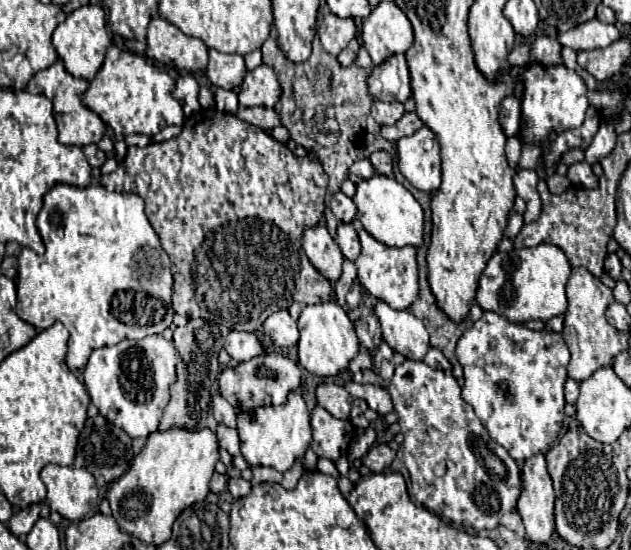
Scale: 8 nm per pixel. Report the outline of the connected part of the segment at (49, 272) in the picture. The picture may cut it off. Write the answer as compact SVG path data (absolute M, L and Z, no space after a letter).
M56 185L44 195L44 205L38 213L36 227L46 245L46 253L20 253L16 277L16 313L22 321L34 325L38 331L54 325L56 321L64 323L64 327L70 331L66 363L72 371L86 367L92 349L116 345L122 339L144 339L170 327L172 321L168 321L168 325L164 321L172 311L170 259L160 245L158 233L152 229L146 217L144 199L140 195L106 191L102 185Z

